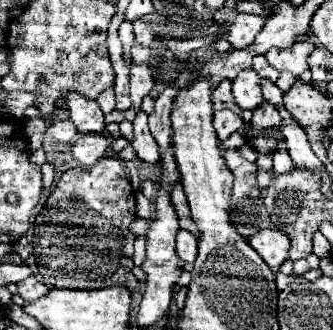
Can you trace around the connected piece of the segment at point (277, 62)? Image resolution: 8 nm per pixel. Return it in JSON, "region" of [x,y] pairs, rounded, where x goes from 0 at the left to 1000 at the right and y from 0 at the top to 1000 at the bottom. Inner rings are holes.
{"region":[[[883,130],[871,148],[811,148],[793,173],[835,215],[871,215],[877,227],[907,227],[925,209],[925,167],[937,161],[943,130]]]}

